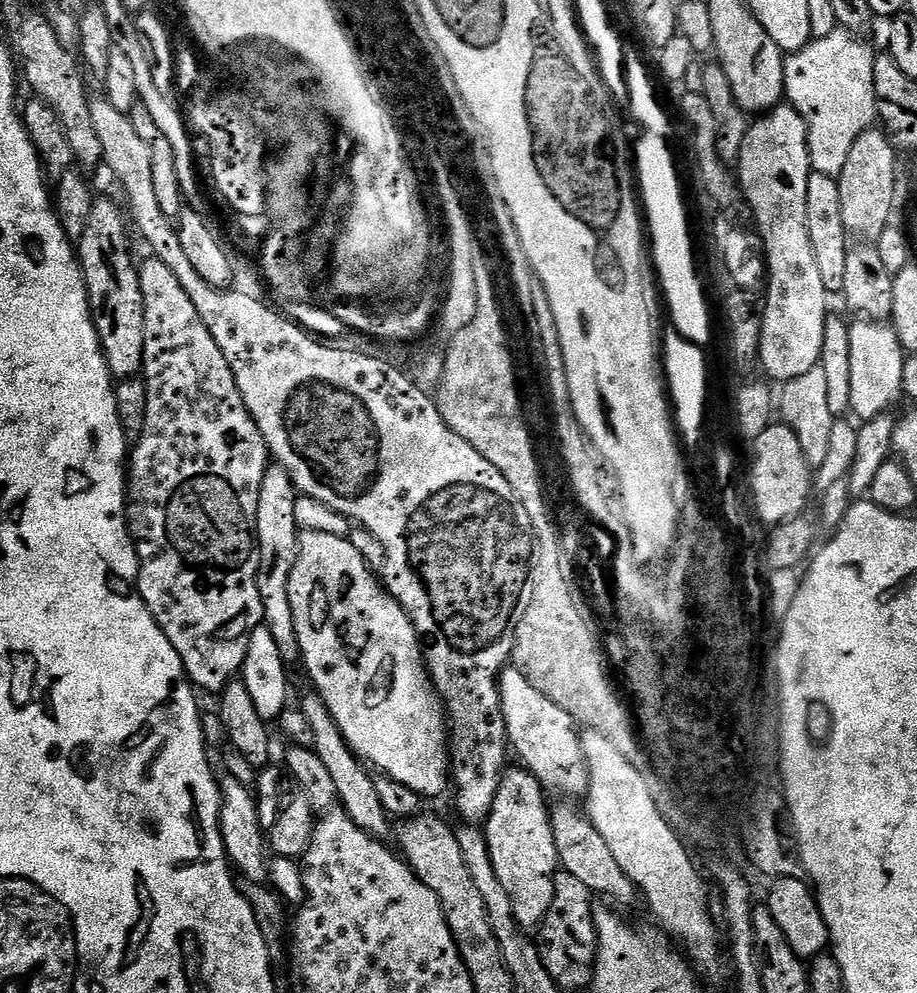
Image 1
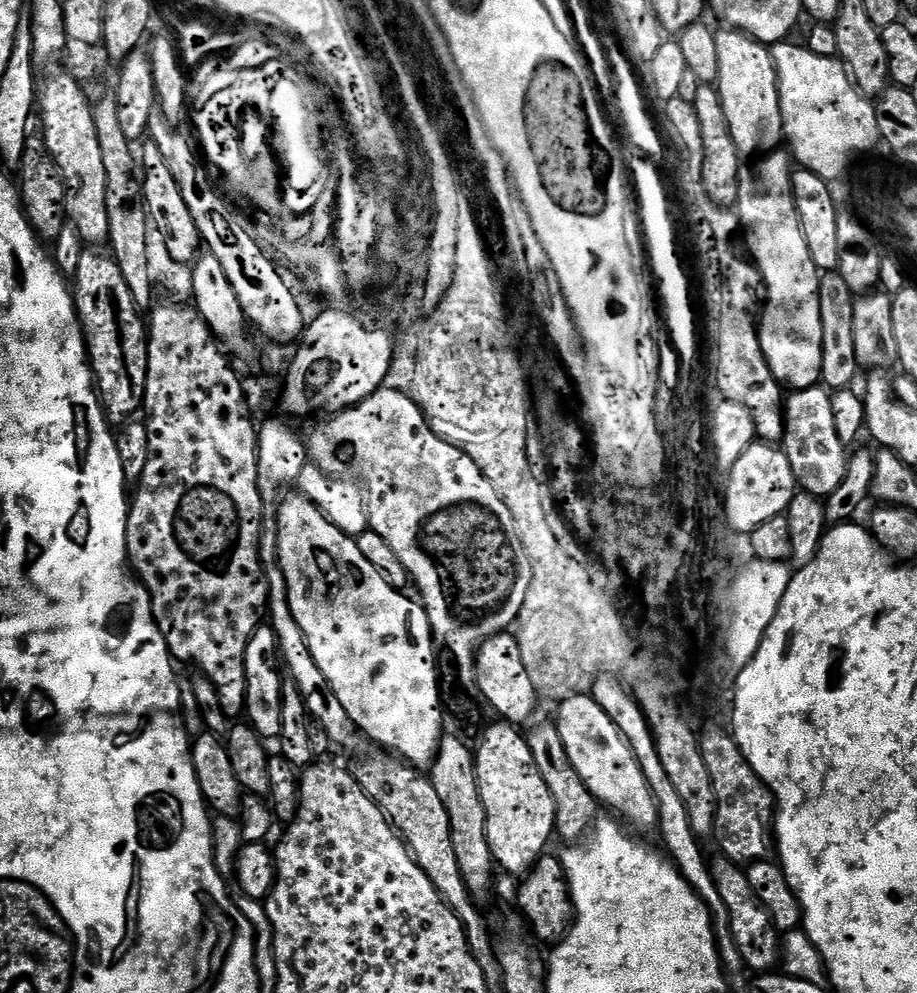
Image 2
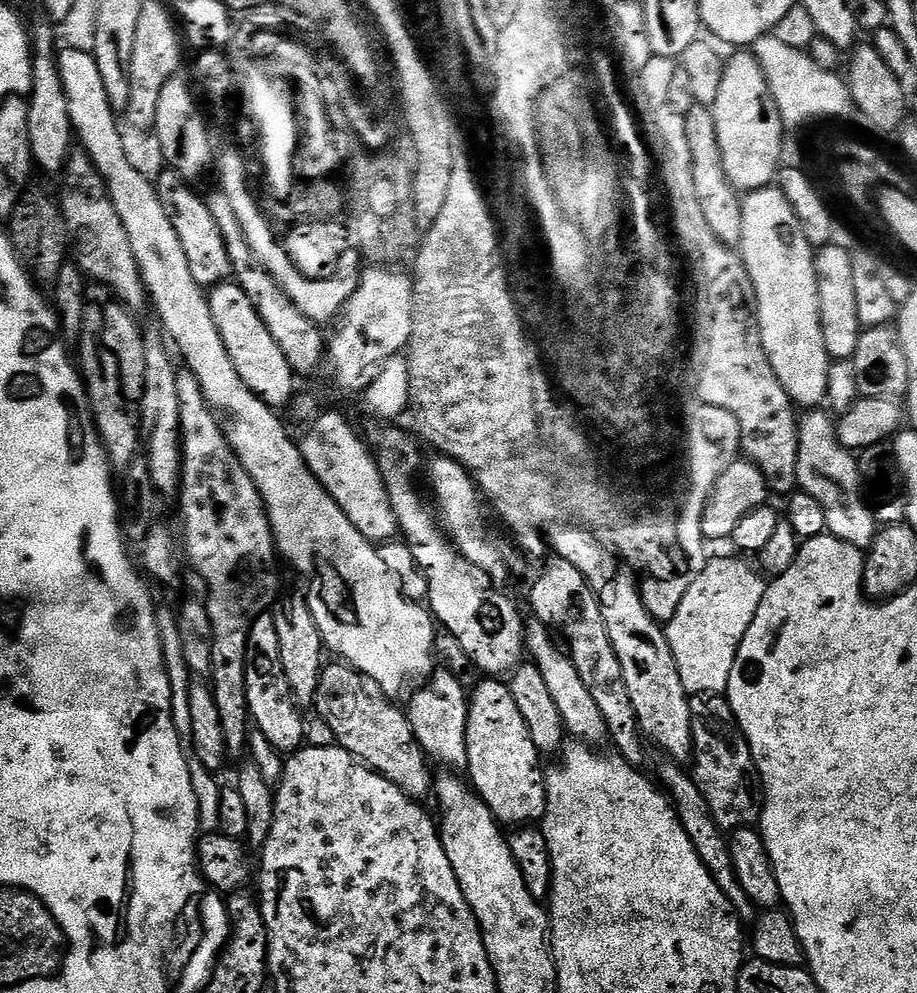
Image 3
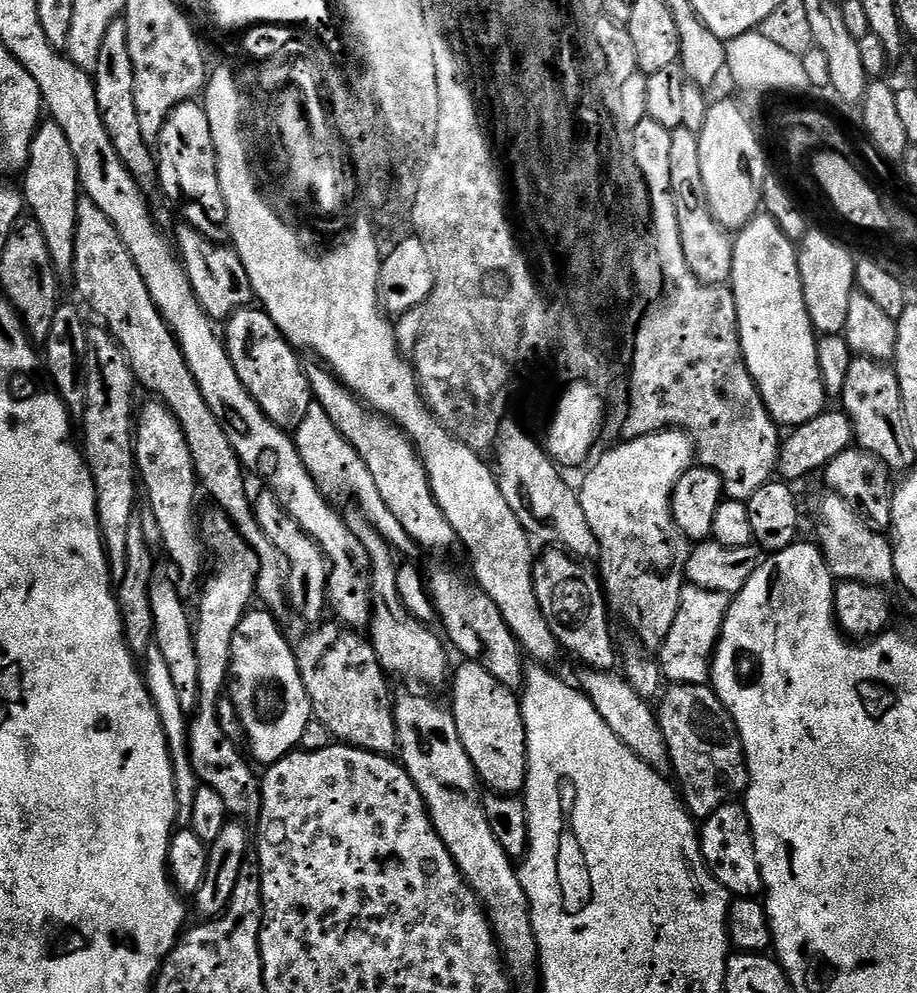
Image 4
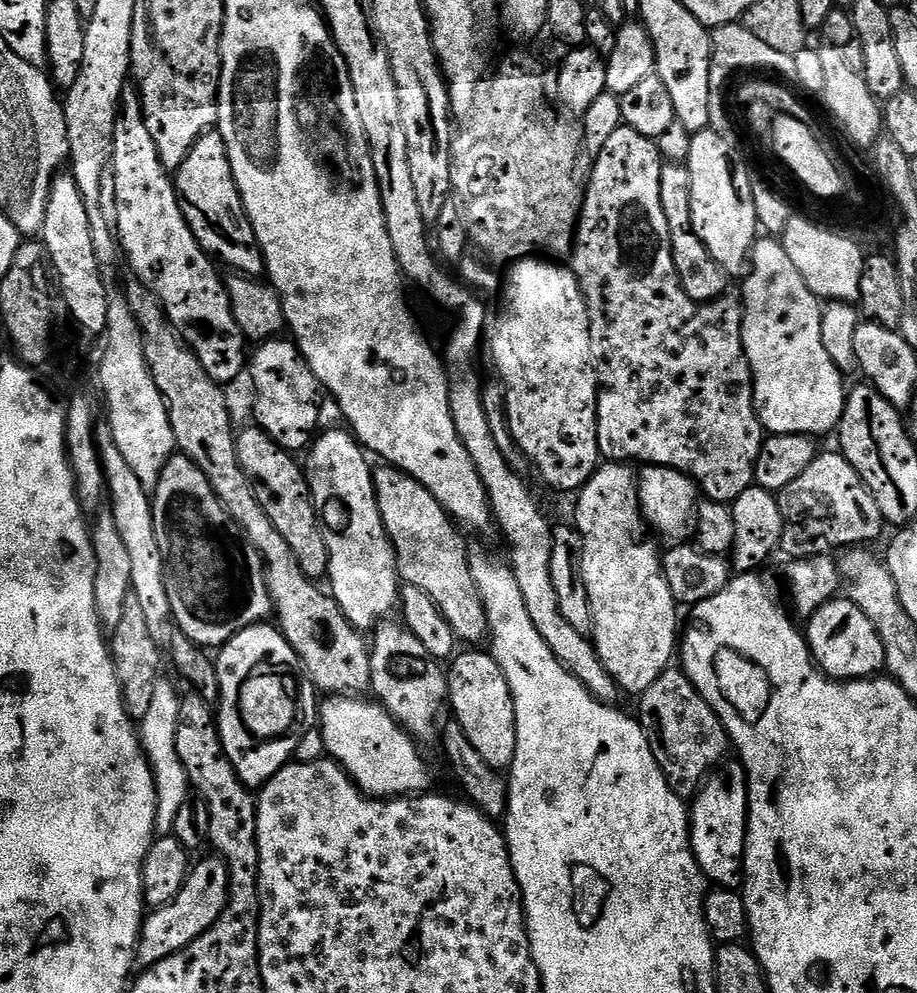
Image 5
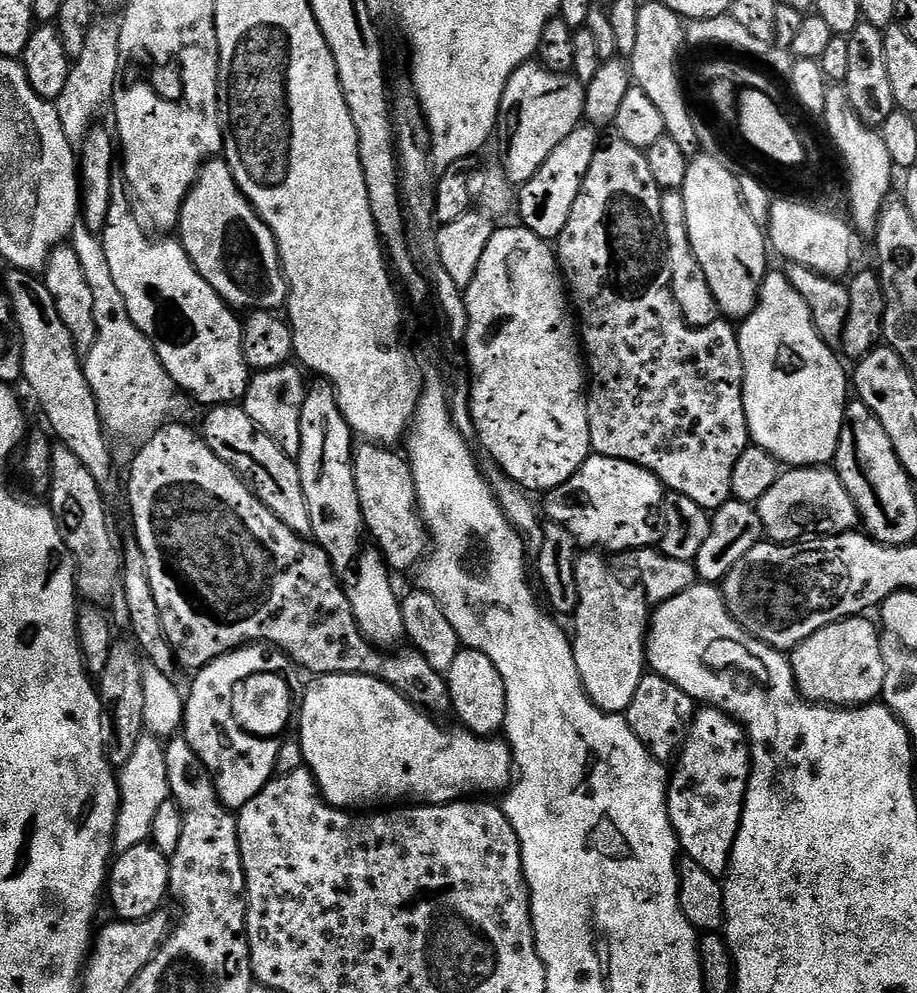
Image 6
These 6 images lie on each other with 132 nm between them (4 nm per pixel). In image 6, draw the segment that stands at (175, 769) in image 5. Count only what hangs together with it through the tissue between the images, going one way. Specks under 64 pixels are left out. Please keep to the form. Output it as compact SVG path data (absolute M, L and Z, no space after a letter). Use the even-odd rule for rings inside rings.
M145 734L140 737L138 746L134 748L130 762L126 762L119 769L120 817L116 819L114 837L114 848L117 853L145 843L151 837L154 818L157 817L162 802L166 802L170 798L164 749L165 745L162 743L161 737Z

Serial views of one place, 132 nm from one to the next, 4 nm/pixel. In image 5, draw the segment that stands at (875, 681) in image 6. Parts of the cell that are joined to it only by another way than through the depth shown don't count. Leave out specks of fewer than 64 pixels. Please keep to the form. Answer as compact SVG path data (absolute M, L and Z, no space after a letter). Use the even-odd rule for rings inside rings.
M833 598L826 601L817 612L807 617L806 624L806 639L813 661L829 677L847 682L862 680L881 671L884 663L882 638L878 638L874 622L870 622L870 618L866 618L866 614L862 614L862 610L858 610L852 600Z

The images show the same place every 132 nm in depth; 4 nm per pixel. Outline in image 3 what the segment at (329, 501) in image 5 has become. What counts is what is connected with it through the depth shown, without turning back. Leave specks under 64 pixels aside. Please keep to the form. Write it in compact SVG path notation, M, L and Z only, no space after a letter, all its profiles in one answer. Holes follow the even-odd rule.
M433 671L419 685L420 688L406 704L406 715L414 730L414 738L429 761L445 764L448 770L464 770L468 767L466 754L466 726L468 725L468 698L460 680L452 672Z

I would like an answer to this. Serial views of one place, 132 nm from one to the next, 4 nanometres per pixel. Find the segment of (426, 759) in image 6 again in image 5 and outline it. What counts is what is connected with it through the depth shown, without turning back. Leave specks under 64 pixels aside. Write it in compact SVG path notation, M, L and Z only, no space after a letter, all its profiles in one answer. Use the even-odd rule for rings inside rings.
M332 694L328 700L319 705L318 727L324 739L325 753L337 764L344 767L345 772L363 792L377 798L404 798L409 794L424 794L432 784L432 772L419 752L417 741L413 740L403 728L397 724L395 718L384 709L384 705L371 699L361 698L359 695L341 696Z

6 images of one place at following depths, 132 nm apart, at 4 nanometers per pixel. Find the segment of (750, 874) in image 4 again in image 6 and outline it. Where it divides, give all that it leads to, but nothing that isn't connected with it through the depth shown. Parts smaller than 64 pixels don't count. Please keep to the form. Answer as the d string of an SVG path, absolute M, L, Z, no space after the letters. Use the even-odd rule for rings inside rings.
M716 706L701 707L690 725L690 735L682 745L679 760L680 769L676 776L674 772L668 789L668 812L672 816L672 825L676 827L676 838L680 841L683 855L689 856L692 859L689 861L705 872L727 873L732 845L736 843L736 834L740 830L740 817L744 814L744 798L748 795L750 741L745 729L730 718L727 711Z

